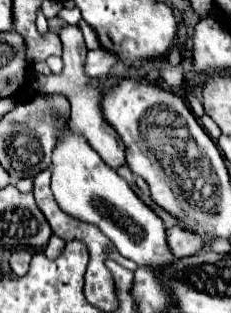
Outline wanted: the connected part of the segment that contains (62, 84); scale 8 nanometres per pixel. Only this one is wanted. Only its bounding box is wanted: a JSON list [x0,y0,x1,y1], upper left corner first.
[31,25,125,169]

